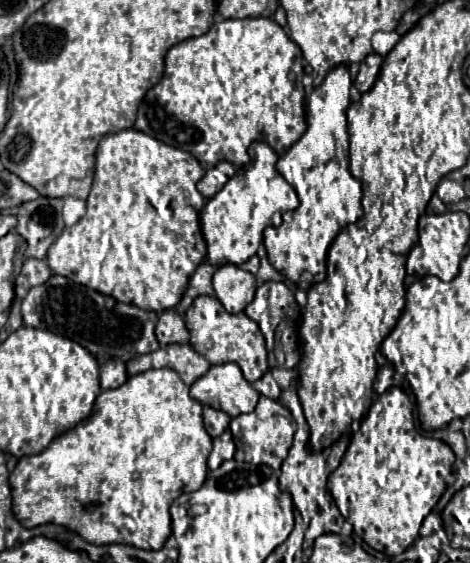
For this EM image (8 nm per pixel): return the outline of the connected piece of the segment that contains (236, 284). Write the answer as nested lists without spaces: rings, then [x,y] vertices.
[[[234,264],[218,266],[218,270],[212,276],[212,284],[216,298],[232,314],[242,312],[254,300],[256,278],[254,274],[242,270],[240,266]]]

